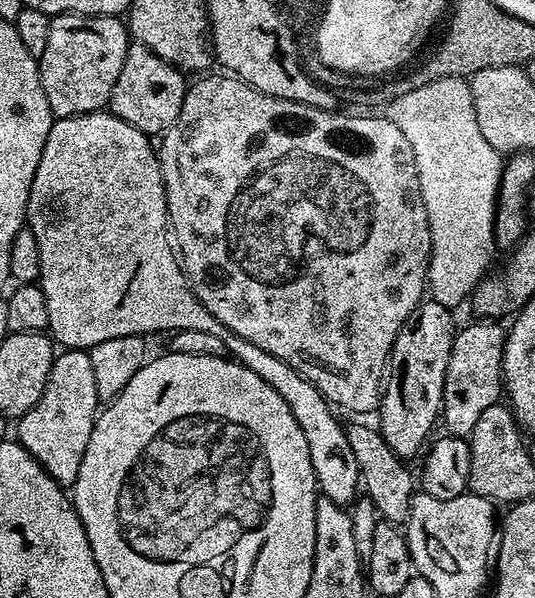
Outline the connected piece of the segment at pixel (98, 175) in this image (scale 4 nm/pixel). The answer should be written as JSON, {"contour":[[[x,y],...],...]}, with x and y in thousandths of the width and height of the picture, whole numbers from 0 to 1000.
{"contour":[[[198,181],[101,199],[90,234],[82,234],[82,254],[75,254],[75,274],[67,274],[67,294],[60,294],[49,349],[49,378],[75,415],[75,477],[82,502],[90,502],[90,552],[99,570],[116,582],[166,587],[170,579],[194,575],[194,569],[217,569],[217,562],[282,562],[301,552],[364,552],[404,562],[436,604],[475,622],[531,666],[576,739],[596,824],[632,846],[656,844],[673,816],[669,784],[641,711],[624,699],[609,666],[542,610],[419,548],[370,507],[314,403],[307,301],[290,239],[280,237],[282,226],[247,214]]]}

